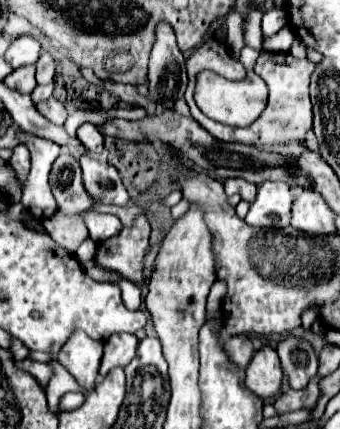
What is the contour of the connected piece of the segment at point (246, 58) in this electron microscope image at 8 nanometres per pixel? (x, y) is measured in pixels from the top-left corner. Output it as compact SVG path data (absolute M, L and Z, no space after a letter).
M244 46L244 48L242 48L240 62L246 66L246 70L248 70L248 72L252 72L252 66L254 66L256 58L258 58L258 52L256 52L256 50L252 50L250 46Z

